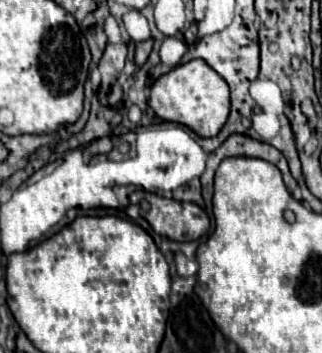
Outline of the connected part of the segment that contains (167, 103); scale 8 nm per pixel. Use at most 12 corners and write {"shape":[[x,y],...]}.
{"shape":[[205,61],[153,83],[163,121],[215,137],[227,121],[227,83]]}

